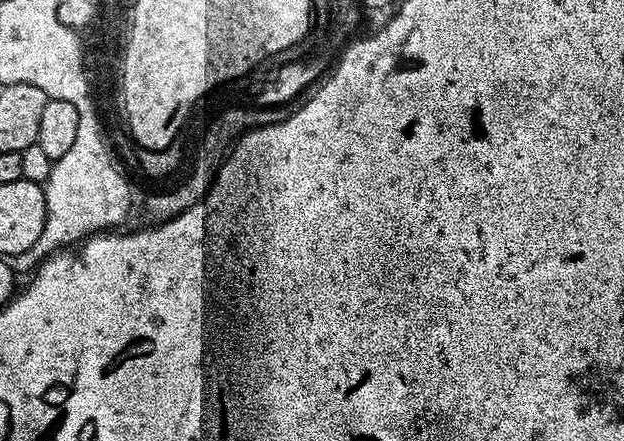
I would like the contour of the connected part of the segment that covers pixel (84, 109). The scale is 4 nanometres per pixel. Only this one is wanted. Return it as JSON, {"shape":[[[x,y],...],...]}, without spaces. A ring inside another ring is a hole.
{"shape":[[[82,97],[76,104],[79,127],[75,141],[68,153],[55,160],[49,177],[44,184],[46,192],[46,224],[40,241],[30,251],[17,256],[19,268],[37,268],[38,264],[54,252],[77,245],[84,239],[97,236],[97,231],[106,231],[126,219],[130,211],[130,195],[126,191],[114,191],[122,175],[114,164],[114,155],[106,133],[98,133],[98,123],[90,105],[90,99]]]}

